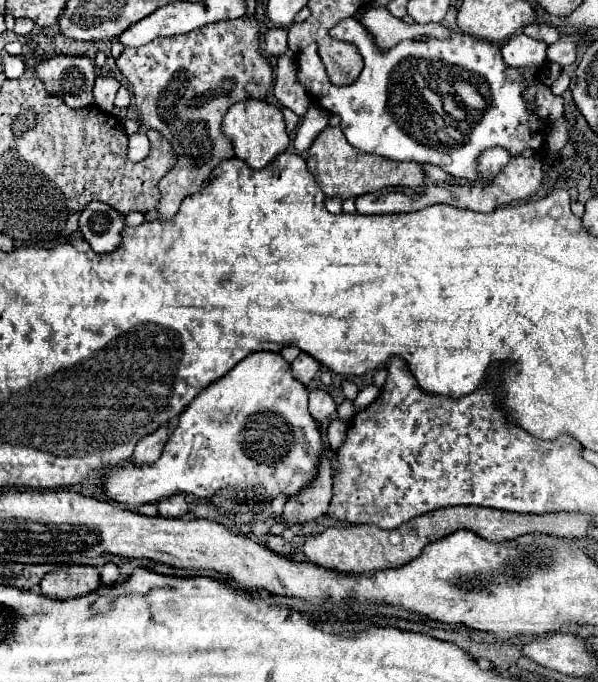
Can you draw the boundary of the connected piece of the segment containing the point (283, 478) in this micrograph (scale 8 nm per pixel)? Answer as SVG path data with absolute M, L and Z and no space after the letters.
M253 353L189 403L157 463L145 467L127 463L125 467L117 467L107 473L103 489L109 499L127 507L155 503L177 493L191 493L199 499L209 499L227 487L237 491L253 489L257 497L265 499L263 503L277 495L293 497L317 479L319 453L323 449L323 431L309 415L307 401L307 387L291 375L291 365L281 357L281 353Z

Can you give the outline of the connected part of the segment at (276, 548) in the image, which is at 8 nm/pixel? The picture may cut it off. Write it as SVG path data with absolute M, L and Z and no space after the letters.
M267 535L265 545L277 555L289 555L291 553L291 545L281 535Z

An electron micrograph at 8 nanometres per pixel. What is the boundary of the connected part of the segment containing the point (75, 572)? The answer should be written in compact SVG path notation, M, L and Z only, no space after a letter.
M67 565L59 571L47 573L41 581L41 593L53 599L71 599L95 591L101 585L97 567Z

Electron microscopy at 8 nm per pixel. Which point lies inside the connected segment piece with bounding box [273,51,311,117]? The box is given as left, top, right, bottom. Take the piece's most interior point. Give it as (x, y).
(288, 90)

